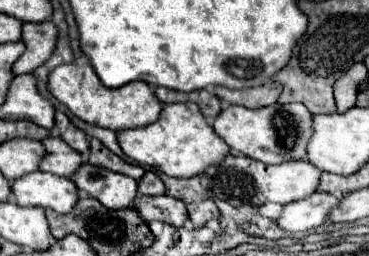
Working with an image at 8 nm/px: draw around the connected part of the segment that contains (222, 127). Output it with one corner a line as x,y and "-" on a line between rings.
274,104
258,110
226,106
216,116
212,128
230,146
230,150
242,152
244,156
264,164
282,164
290,160
302,160
306,156
306,144
312,136
312,114
302,104

